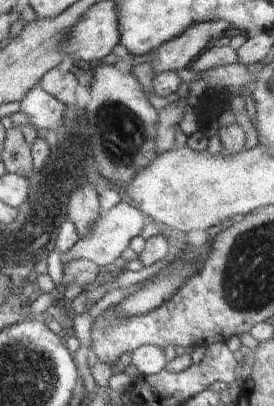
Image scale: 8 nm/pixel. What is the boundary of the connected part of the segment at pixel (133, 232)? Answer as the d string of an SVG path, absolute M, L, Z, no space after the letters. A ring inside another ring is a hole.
M124 201L108 210L102 210L98 221L92 225L91 232L85 234L70 250L61 254L63 266L74 259L91 259L104 270L118 266L129 251L128 246L132 238L139 236L142 227L148 222L144 215Z

